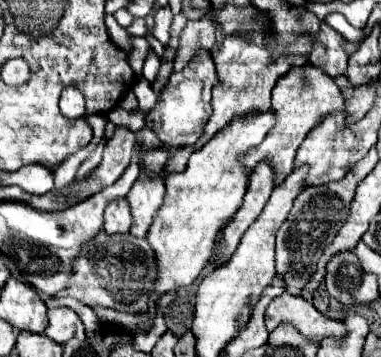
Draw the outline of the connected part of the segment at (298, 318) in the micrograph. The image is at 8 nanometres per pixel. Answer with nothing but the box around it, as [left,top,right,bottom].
[265,294,345,340]

